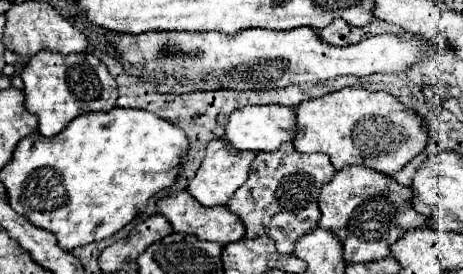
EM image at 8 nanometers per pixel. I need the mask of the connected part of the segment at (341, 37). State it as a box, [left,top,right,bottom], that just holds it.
[320,20,350,46]

